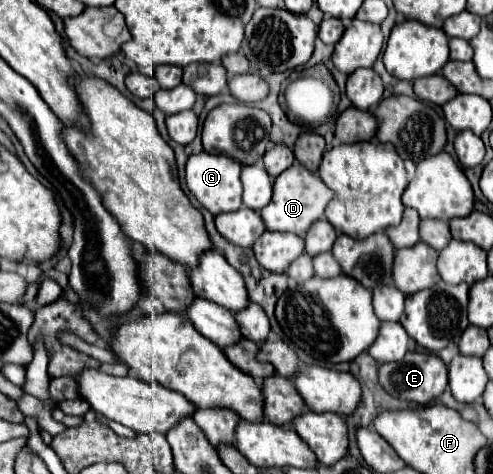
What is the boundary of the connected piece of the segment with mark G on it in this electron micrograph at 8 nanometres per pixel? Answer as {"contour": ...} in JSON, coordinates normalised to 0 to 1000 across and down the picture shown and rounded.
{"contour":[[[408,321],[408,325],[383,329],[375,350],[375,384],[387,409],[408,426],[408,435],[432,447],[432,456],[440,456],[448,447],[477,447],[489,439],[493,397],[489,397],[485,363],[489,363],[489,346],[477,342],[473,333]]]}

